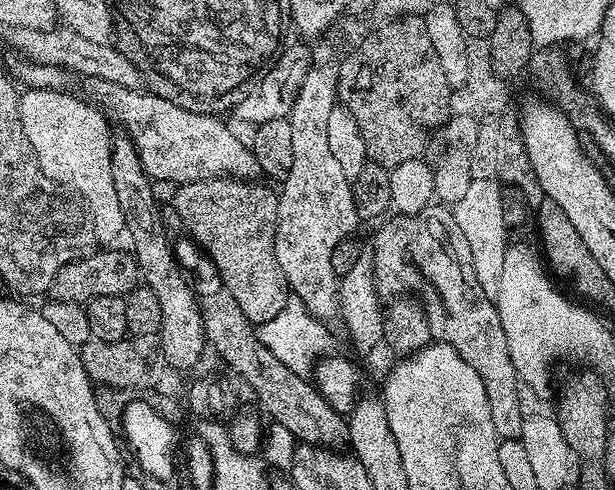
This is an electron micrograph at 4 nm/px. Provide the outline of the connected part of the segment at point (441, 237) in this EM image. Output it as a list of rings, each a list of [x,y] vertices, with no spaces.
[[[433,202],[427,204],[422,210],[418,210],[418,214],[413,216],[396,214],[393,217],[393,220],[383,221],[385,224],[377,230],[376,245],[372,248],[370,275],[376,282],[377,295],[381,298],[396,298],[404,293],[415,293],[420,304],[426,306],[432,340],[452,346],[478,372],[482,382],[485,383],[494,430],[498,436],[505,440],[517,439],[522,430],[520,414],[522,381],[516,375],[516,367],[510,358],[510,350],[506,346],[506,334],[502,330],[502,322],[498,318],[496,305],[483,293],[478,284],[470,246],[467,245],[461,227],[455,222],[453,209],[439,202]]]

